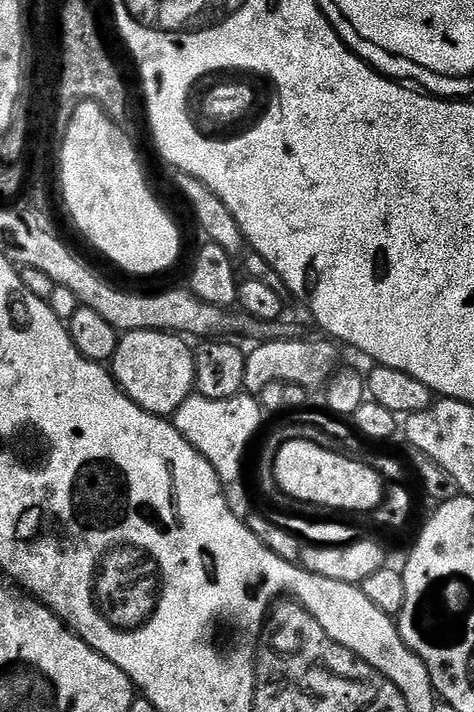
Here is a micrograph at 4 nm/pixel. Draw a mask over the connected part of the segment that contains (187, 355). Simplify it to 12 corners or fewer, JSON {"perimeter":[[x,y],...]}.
{"perimeter":[[125,332],[110,361],[137,406],[171,417],[193,395],[194,348]]}

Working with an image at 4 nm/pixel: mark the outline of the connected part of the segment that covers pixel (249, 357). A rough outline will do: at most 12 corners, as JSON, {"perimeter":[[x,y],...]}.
{"perimeter":[[331,339],[265,340],[246,355],[244,392],[269,382],[305,393],[338,371]]}

